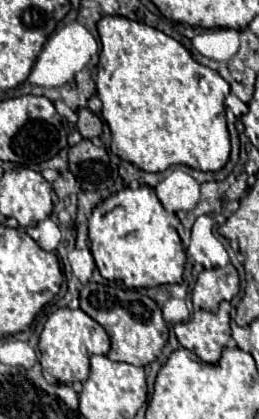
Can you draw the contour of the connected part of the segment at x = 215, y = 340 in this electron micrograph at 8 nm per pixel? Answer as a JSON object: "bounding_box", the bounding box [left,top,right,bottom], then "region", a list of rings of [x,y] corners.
{"bounding_box":[173,302,231,364],"region":[[[223,302],[215,314],[195,310],[189,322],[179,322],[173,328],[179,344],[195,352],[203,362],[217,364],[221,358],[221,350],[231,340],[229,310],[229,302]]]}

